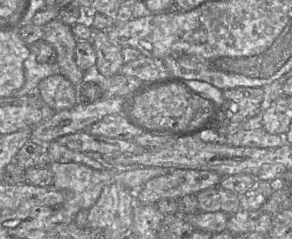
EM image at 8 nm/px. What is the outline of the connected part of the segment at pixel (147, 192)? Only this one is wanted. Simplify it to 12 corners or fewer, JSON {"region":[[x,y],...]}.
{"region":[[176,169],[147,181],[135,203],[179,199],[218,186],[214,171]]}

